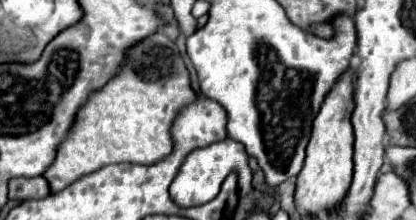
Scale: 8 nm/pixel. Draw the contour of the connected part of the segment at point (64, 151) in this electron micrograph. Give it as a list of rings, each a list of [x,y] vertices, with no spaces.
[[[156,33],[130,49],[126,69],[80,109],[78,121],[70,129],[70,137],[58,147],[56,161],[50,169],[70,169],[80,179],[110,163],[158,163],[174,149],[170,129],[176,115],[194,101],[196,93],[190,87],[190,73],[178,47],[164,33]]]

